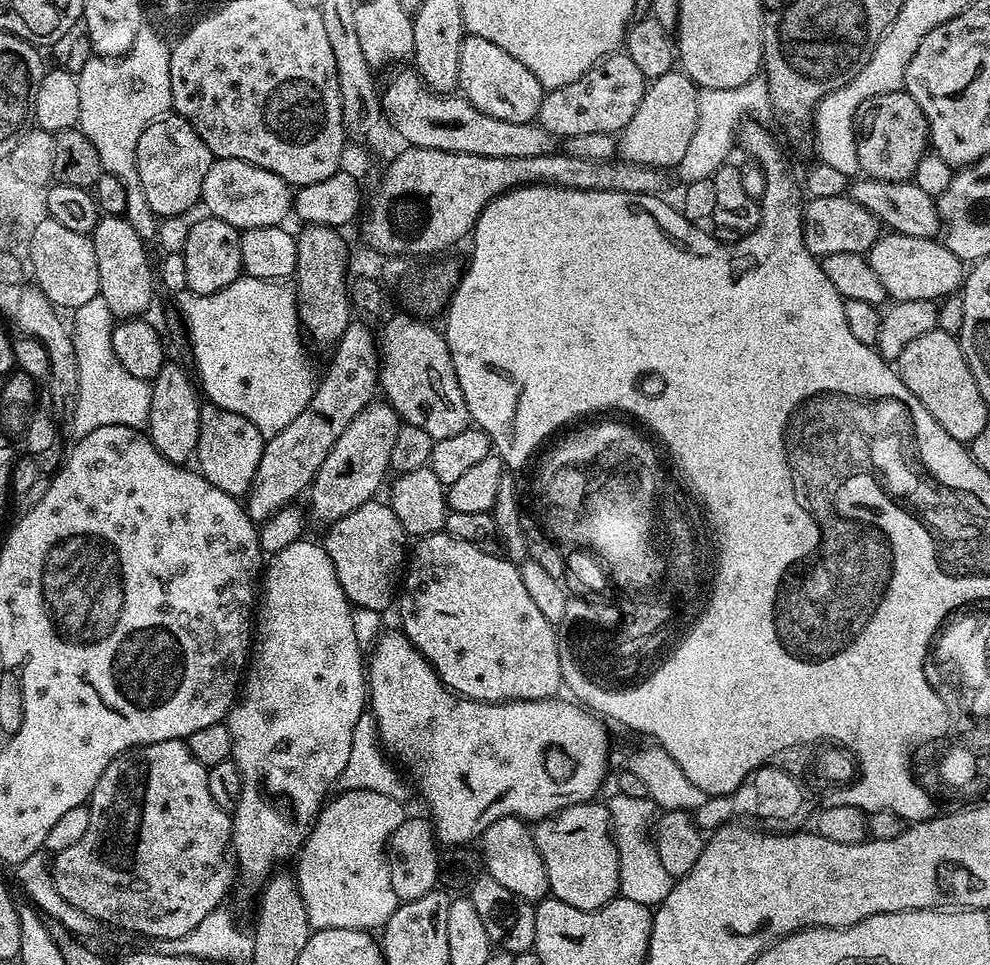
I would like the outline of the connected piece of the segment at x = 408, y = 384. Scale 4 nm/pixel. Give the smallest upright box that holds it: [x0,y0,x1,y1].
[378,312,470,442]

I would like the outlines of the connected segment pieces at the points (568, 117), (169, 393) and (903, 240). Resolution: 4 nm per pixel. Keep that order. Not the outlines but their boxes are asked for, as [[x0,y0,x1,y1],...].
[[538,54,646,138],[146,360,201,464],[866,231,966,301]]

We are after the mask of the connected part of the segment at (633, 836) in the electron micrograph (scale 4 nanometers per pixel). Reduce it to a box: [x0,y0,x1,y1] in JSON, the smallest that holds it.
[606,794,674,906]

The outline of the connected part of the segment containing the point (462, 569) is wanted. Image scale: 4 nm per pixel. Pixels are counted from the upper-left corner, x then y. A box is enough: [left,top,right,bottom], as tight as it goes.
[398,532,562,704]

